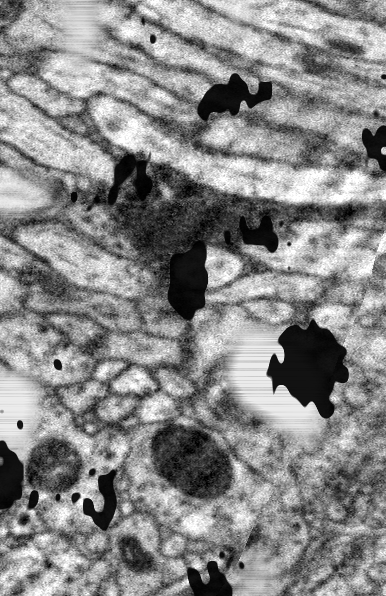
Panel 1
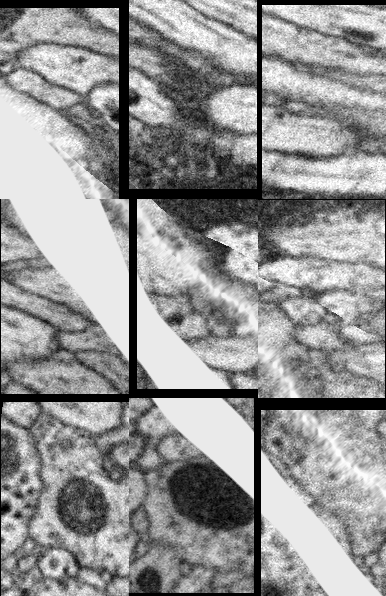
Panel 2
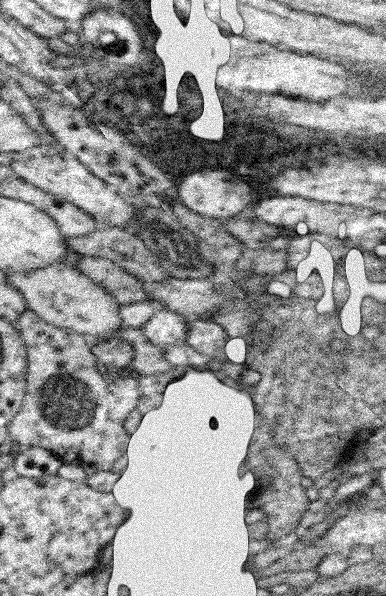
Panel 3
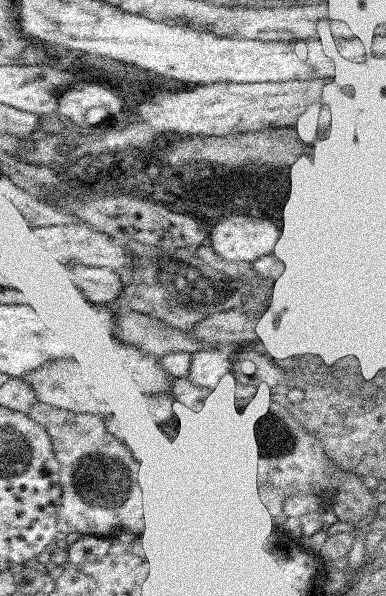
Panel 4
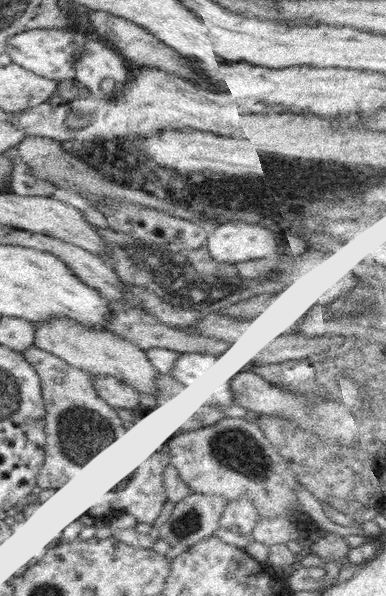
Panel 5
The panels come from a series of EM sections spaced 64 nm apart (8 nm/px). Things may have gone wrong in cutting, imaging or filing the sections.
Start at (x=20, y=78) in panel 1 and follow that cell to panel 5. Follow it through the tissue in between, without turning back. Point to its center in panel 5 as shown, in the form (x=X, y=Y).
(x=13, y=89)

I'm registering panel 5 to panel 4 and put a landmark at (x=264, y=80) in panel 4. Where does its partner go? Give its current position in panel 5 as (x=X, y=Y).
(x=285, y=67)

